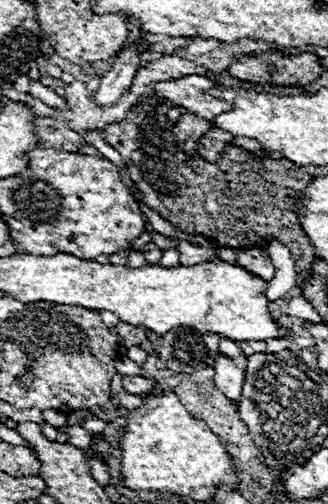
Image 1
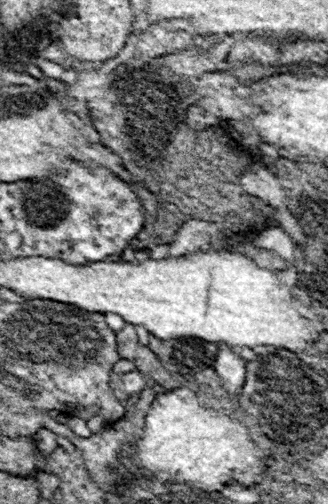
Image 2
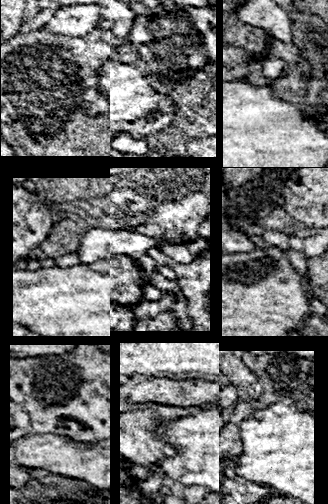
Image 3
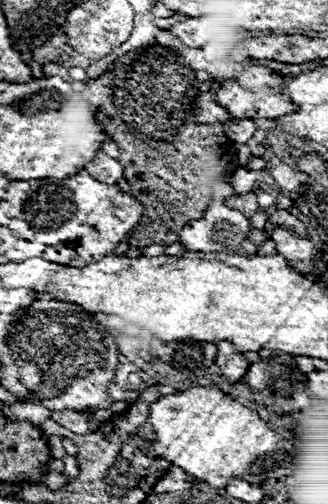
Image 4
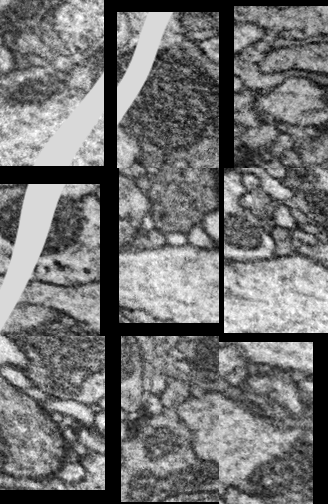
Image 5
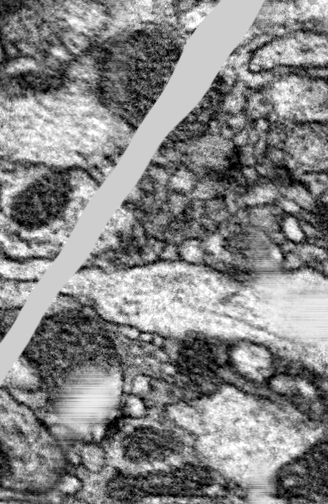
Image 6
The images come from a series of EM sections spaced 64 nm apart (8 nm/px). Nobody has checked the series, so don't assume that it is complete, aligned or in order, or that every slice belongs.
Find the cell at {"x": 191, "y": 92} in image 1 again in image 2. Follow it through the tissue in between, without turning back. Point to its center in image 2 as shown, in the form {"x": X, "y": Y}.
{"x": 218, "y": 92}

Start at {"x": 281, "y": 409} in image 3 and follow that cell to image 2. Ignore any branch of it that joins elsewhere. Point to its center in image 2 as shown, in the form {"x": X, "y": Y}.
{"x": 197, "y": 447}

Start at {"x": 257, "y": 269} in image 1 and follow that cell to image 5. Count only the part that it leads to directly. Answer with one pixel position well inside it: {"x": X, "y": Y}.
{"x": 323, "y": 253}

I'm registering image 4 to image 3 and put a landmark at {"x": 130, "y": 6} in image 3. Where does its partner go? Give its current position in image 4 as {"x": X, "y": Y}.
{"x": 242, "y": 354}

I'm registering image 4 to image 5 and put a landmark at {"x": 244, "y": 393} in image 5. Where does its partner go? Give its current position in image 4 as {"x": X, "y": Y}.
{"x": 247, "y": 381}

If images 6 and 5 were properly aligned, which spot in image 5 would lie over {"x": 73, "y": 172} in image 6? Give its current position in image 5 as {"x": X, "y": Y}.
{"x": 87, "y": 200}

